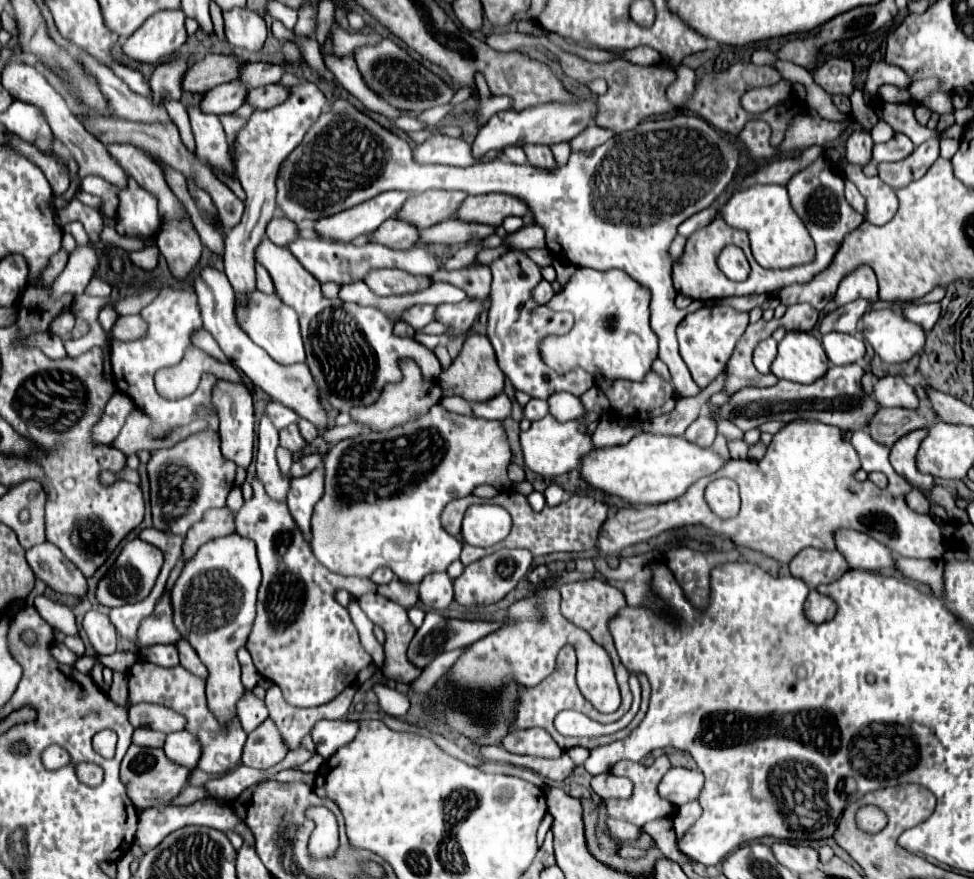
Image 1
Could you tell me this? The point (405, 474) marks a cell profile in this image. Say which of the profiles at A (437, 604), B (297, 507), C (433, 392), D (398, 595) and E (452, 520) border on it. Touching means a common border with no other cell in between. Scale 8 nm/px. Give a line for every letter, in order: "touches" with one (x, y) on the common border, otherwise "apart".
A: touches (429, 573)
B: touches (317, 501)
C: touches (401, 423)
D: touches (405, 581)
E: touches (442, 512)

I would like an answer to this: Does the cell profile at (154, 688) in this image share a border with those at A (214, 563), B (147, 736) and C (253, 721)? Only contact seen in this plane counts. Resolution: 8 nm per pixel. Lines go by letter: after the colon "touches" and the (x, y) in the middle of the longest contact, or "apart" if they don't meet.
A: touches (209, 709)
B: apart
C: touches (241, 725)

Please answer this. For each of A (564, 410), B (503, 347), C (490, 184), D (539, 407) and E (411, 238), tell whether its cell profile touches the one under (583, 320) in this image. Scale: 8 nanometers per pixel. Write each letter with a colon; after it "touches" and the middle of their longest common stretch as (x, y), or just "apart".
A: apart
B: touches (561, 335)
C: touches (641, 286)
D: apart
E: apart

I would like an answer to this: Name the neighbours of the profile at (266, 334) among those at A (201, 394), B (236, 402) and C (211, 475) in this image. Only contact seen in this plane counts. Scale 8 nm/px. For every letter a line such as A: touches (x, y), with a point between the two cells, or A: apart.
A: apart
B: apart
C: apart

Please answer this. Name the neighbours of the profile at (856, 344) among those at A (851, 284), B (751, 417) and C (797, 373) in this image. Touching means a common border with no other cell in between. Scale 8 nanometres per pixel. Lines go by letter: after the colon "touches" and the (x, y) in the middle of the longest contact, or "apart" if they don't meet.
A: apart
B: touches (845, 364)
C: touches (825, 352)

